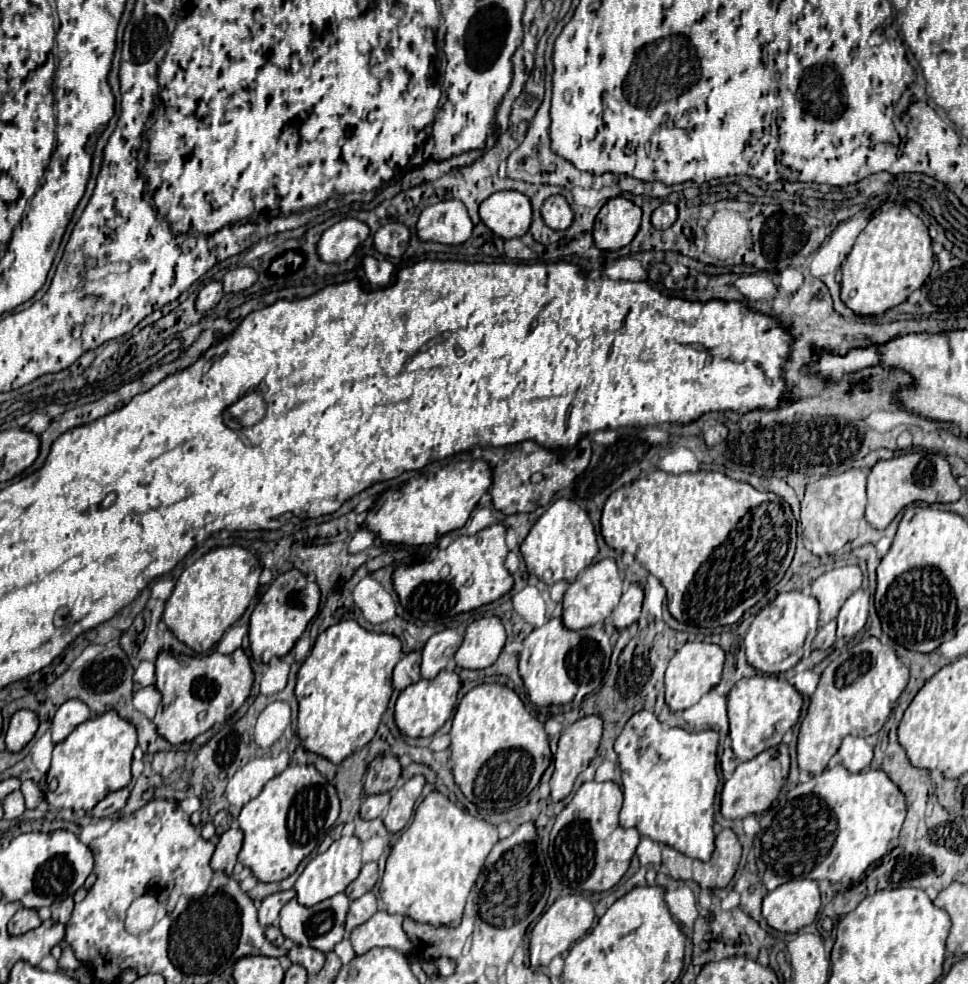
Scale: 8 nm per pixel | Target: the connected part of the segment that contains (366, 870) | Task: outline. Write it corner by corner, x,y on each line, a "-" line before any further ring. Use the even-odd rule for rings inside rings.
368,862
368,864
362,866
360,876
346,888
344,894
346,894
350,900
356,900
356,898
360,898
362,894
370,892
370,890
374,888
376,880
378,880
378,864
376,864
376,862

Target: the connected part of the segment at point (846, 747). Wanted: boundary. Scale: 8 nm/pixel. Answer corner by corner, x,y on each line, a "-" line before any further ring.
846,736
840,744
838,756
842,758
842,766
850,772
860,772
872,762
872,746
866,744
864,738

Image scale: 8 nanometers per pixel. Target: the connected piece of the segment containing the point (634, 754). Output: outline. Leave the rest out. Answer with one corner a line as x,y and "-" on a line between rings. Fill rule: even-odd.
636,712
614,742
624,788
620,826
636,828
654,842
668,844
690,858
706,862
714,850
716,748
718,732
712,728
700,732
688,732
678,726
664,728
654,712

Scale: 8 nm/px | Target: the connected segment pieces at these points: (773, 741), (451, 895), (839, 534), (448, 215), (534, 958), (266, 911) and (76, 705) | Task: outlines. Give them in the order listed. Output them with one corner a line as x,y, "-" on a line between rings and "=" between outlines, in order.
762,674
738,680
728,694
730,738
738,762
752,760
762,750
780,744
784,734
798,722
800,712
802,712
802,696
786,680
=
438,790
430,792
418,804
414,820
404,828
386,860
380,882
380,898
386,910
432,926
458,926
466,898
496,842
494,824
470,816
=
850,468
842,474
824,476
806,486
806,496
802,500
800,524
804,546
816,556
828,556
840,550
844,544
858,536
860,520
866,508
866,468
=
444,200
422,210
416,230
420,240
464,244
472,236
474,224
460,200
=
570,894
560,896
536,922
530,938
530,964
532,968
548,966
554,956
564,954
578,938
582,938
594,922
594,906
590,900
586,900
582,894
=
286,890
286,892
276,892
276,894
270,894
268,898
262,900
260,908
258,908
258,920
262,926
270,926
278,920
278,914
282,910
282,906
292,900
296,896
294,890
=
78,698
66,700
58,710
52,720
52,742
58,744
62,742
78,724
86,722
90,718
90,708
80,702

